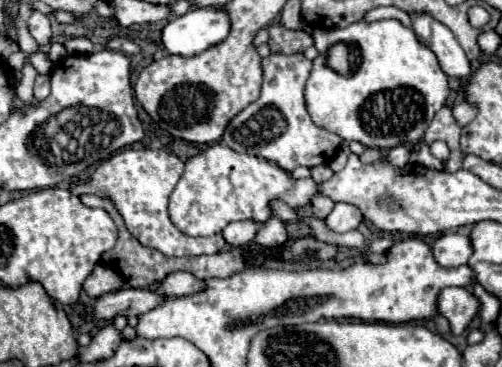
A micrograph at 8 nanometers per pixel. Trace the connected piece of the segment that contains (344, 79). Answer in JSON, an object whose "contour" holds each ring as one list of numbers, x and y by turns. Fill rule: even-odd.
{"contour":[[360,20,360,22,350,24,348,28,342,28,342,30,320,30,320,28,316,28,312,32,312,36,314,36,314,46,318,48,318,56,314,60,314,68,312,68,312,74,306,82,306,94,304,94,312,120,320,128,326,128,328,132,338,134,344,142,358,140,364,146,372,146,372,148,374,146,376,148,394,148,398,144,412,144,412,150,414,150,412,162,414,164,422,164,422,166,428,166,432,170,442,170,442,162,438,158,434,158,430,152,420,152,424,148,424,144,422,144,424,130,428,128,434,114,446,104,446,98,450,94,448,76,440,70,436,54,432,50,428,50,426,46,422,46,416,40,414,32,398,20,378,20,378,22,370,22,370,24],[338,42,356,44,358,50,360,50,362,62,348,76,334,72,326,64,328,48,338,44]]}

